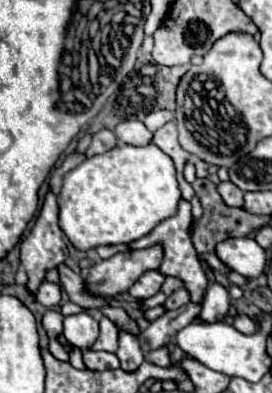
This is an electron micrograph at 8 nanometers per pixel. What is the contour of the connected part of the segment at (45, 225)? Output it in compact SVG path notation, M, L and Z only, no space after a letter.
M49 192L31 234L21 242L21 264L27 270L27 290L35 296L47 270L57 268L67 258L67 244L57 222L57 198Z

